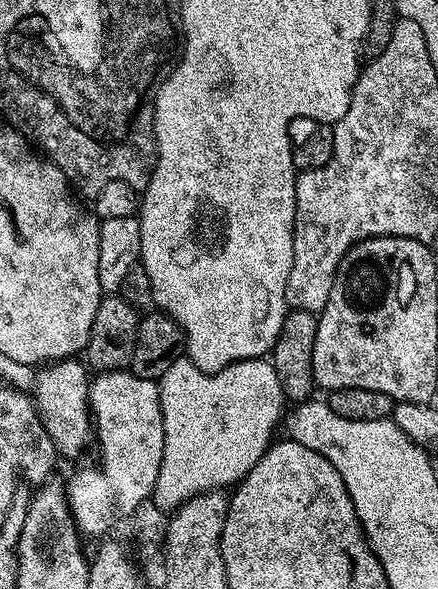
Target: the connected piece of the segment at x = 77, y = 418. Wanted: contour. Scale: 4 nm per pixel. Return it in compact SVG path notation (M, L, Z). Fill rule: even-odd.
M77 357L50 362L38 371L41 372L37 375L35 402L43 425L62 456L77 455L95 439L93 417L89 410L90 372Z

